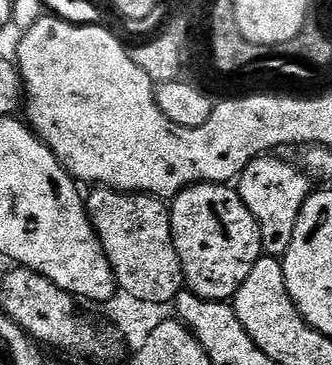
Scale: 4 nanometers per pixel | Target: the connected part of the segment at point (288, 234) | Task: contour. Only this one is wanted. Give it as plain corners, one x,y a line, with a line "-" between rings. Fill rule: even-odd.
264,156
250,162
237,179
237,189
245,208
257,220
264,255
282,259
291,243
301,208
313,193
313,182
298,165
290,166
275,157
279,156

